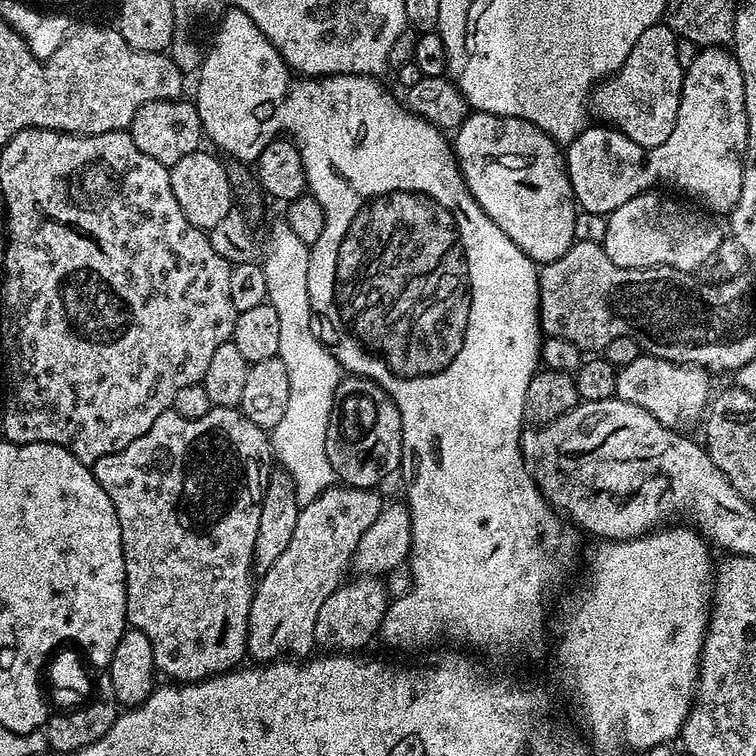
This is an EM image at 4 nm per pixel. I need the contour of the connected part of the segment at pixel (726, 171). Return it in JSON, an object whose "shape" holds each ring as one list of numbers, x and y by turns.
{"shape":[[727,47,724,48,704,48,692,61,688,64,688,69,684,72,684,85,678,88,680,94,680,105,678,106,678,114,674,122,674,128,664,142,657,148,645,149,637,146,629,136,624,136,618,130,613,130,608,126,600,126,604,128,585,127,584,131,579,132,572,140,566,144,566,163,568,166,568,177,572,183,572,195,575,203,579,205,585,212,599,212,607,214,618,210,618,206,622,206,622,202,630,202,630,198,639,196,649,190,655,189,656,180,661,180,664,184,673,184,680,192,685,192,692,200,697,200,700,204,705,204,708,208,713,208,716,212,727,213,738,202,740,191,742,190,742,178,744,177,744,165,742,163,742,149,748,143,748,119,746,118,746,110,744,109,744,83,742,82,742,70,738,66,735,55]]}

